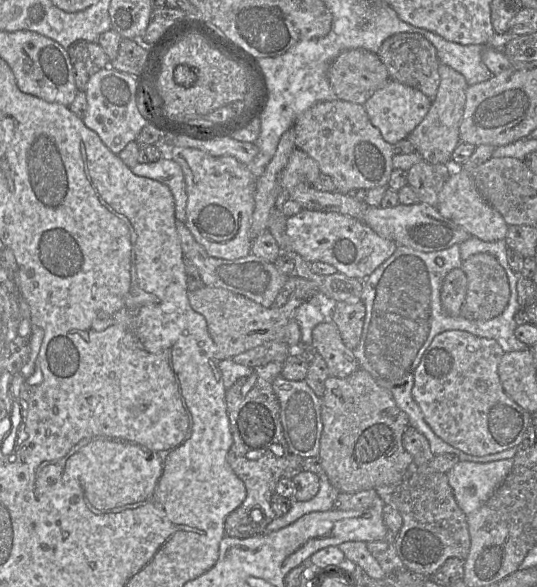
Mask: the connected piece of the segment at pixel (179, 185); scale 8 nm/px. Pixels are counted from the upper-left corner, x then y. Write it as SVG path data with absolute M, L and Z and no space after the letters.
M164 154L156 162L138 163L130 169L137 176L147 177L166 185L174 197L175 218L181 222L186 222L186 183L178 163Z

